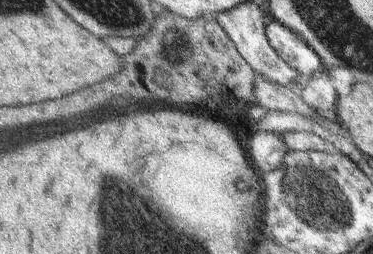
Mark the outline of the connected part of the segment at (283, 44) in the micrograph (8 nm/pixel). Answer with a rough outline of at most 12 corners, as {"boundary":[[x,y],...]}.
{"boundary":[[272,20],[267,36],[304,81],[324,68],[316,51]]}

